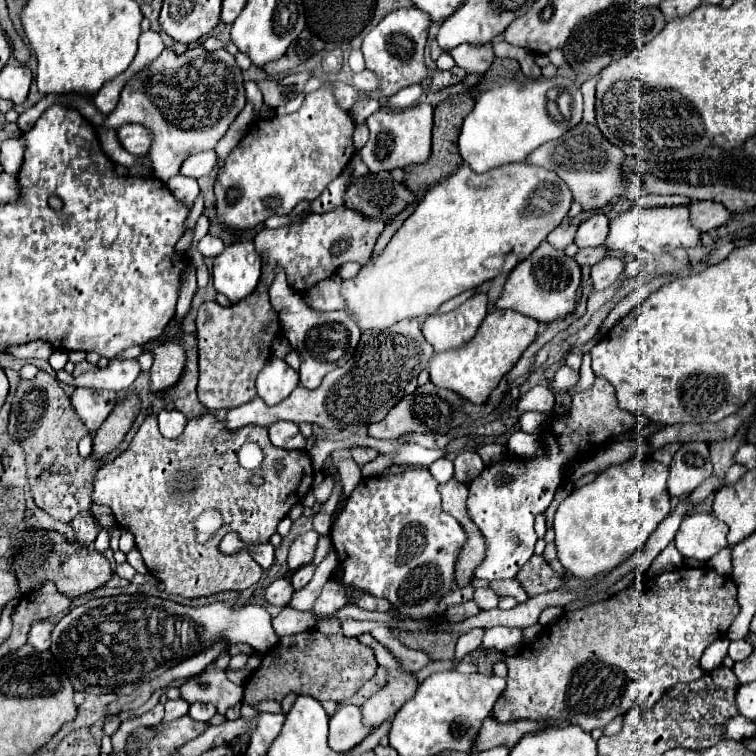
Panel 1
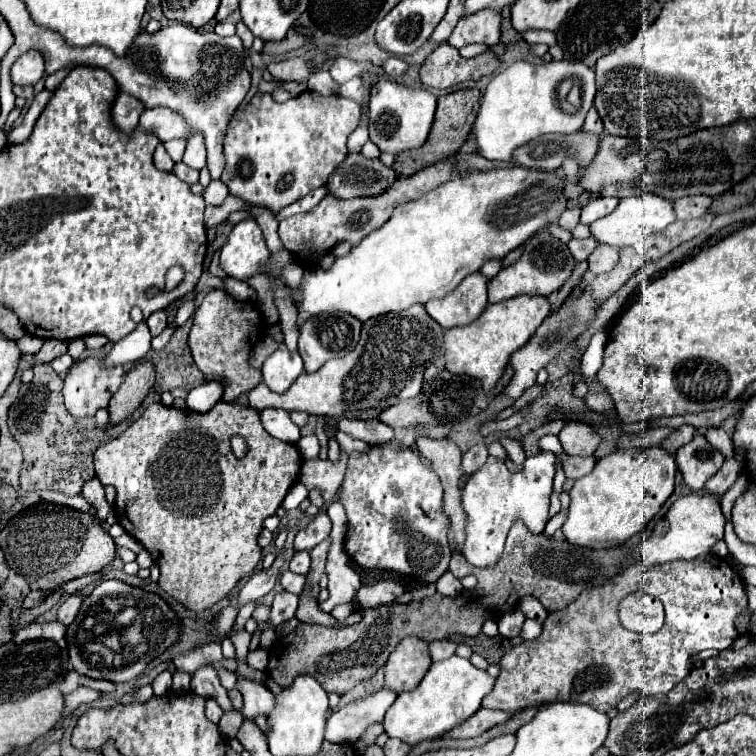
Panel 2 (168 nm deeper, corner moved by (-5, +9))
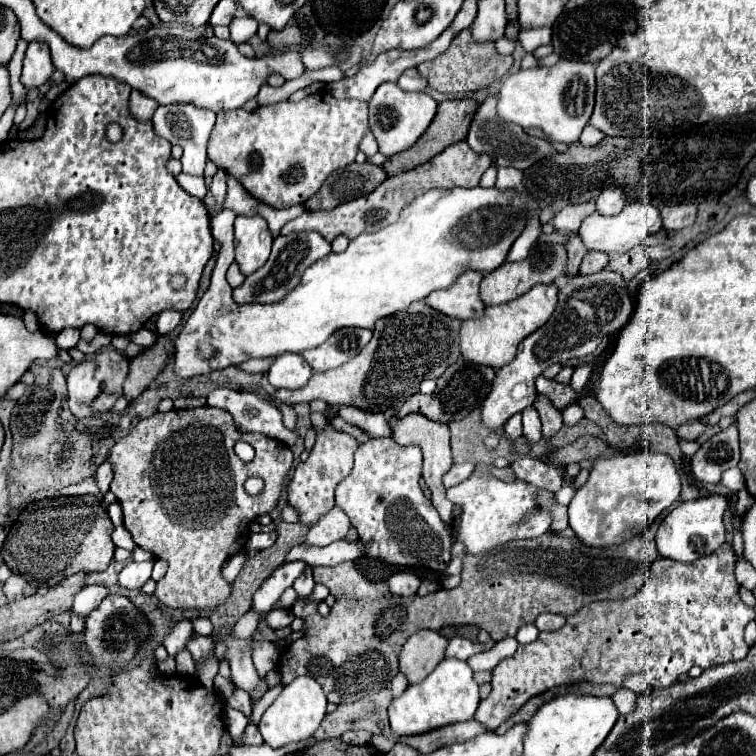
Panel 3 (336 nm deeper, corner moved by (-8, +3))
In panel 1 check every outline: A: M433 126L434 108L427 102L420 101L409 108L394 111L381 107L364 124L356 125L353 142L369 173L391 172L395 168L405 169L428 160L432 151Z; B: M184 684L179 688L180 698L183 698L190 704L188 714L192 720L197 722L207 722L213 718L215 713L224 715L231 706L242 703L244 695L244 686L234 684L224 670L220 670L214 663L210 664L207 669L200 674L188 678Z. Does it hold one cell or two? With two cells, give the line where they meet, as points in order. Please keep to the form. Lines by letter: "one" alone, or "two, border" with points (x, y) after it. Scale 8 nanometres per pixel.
A: two, border (364, 124), (367, 126), (369, 133), (368, 140), (357, 150)
B: two, border (190, 704), (210, 702), (214, 705), (217, 712)

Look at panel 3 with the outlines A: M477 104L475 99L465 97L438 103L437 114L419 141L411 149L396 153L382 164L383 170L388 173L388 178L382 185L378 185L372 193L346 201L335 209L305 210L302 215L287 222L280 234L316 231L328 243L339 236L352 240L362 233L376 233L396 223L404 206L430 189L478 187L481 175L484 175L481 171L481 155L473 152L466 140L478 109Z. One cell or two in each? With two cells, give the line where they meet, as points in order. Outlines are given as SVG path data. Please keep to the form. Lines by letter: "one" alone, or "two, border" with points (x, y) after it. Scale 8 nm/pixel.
A: two, border (466, 140), (449, 144), (426, 162), (404, 172), (388, 176)

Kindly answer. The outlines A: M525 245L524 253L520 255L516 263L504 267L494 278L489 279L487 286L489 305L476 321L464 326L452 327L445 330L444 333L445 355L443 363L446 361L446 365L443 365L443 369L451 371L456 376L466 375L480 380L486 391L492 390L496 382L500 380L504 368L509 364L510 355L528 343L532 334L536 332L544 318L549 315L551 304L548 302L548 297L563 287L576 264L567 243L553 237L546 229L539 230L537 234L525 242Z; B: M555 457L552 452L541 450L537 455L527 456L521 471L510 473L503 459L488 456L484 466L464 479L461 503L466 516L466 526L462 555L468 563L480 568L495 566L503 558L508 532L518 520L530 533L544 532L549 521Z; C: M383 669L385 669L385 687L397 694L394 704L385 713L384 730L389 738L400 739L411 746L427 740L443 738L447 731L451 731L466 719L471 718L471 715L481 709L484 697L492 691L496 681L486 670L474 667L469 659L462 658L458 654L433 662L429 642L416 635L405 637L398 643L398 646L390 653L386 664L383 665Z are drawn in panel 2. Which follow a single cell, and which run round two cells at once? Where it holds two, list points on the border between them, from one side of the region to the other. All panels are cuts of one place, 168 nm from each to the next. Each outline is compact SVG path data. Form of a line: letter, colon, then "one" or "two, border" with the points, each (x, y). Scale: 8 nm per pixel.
A: two, border (547, 297), (543, 294), (519, 294), (489, 304)
B: one
C: two, border (432, 661), (414, 688), (396, 693)

